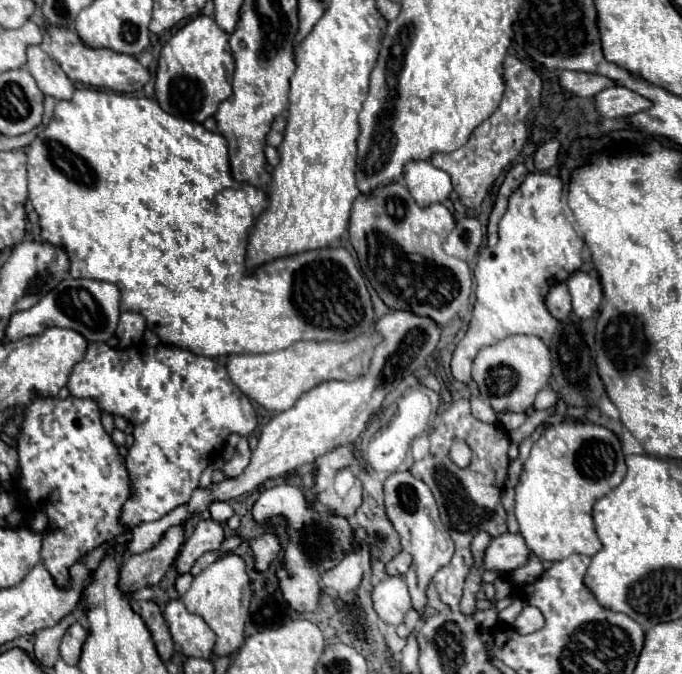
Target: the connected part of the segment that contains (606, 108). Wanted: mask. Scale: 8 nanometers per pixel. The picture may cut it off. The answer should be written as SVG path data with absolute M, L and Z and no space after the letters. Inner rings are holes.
M607 87L601 93L595 95L595 109L603 115L603 117L627 117L633 113L639 113L643 109L647 109L651 103L637 95L635 91L627 89L627 87Z

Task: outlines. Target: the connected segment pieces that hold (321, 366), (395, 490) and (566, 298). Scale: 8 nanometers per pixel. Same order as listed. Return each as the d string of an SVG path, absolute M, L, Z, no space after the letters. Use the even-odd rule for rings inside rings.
M365 333L349 343L337 341L297 341L287 349L263 355L231 355L227 361L227 371L231 381L255 403L267 411L285 411L305 393L319 383L341 379L348 382L363 377L367 371L376 347L383 341L381 335Z
M409 471L391 473L387 477L387 481L385 481L385 511L387 511L387 517L393 523L395 531L399 533L403 551L407 551L413 557L411 571L405 573L405 581L409 585L413 609L423 615L425 605L427 605L427 597L425 597L427 585L433 579L433 575L451 561L453 541L451 541L447 529L443 527L443 523L437 519L437 503L433 501L431 489L423 481L415 479Z
M557 283L555 287L551 287L551 291L547 293L545 297L545 303L547 303L547 309L549 313L555 317L555 319L565 319L569 313L571 313L571 295L567 291L567 285L565 283Z

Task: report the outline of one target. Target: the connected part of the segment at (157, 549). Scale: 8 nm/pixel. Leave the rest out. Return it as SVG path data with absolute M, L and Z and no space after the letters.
M177 525L165 531L161 541L139 553L139 555L129 555L121 563L121 581L119 587L123 591L135 593L141 587L155 585L161 581L165 571L173 565L175 553L179 553L179 547L183 545L183 535L185 527Z

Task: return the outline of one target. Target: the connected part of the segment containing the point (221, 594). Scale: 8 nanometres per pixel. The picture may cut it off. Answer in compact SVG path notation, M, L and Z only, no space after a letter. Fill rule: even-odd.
M233 553L217 559L207 569L203 569L193 579L189 591L181 597L187 611L201 615L217 635L217 641L213 647L213 655L217 657L233 655L241 647L245 619L249 613L249 599L251 599L251 589L249 589L249 577L245 573L245 561Z

